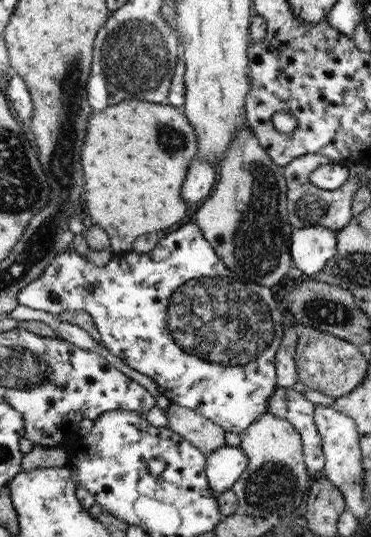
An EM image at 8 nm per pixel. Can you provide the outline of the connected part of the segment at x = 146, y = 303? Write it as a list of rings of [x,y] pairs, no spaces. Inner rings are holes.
[[[187,223],[166,234],[161,238],[160,243],[148,253],[136,253],[129,250],[114,254],[103,267],[94,266],[78,254],[75,249],[69,248],[69,250],[58,254],[46,266],[44,274],[20,289],[17,299],[19,304],[24,304],[24,306],[36,310],[43,310],[55,316],[64,311],[85,310],[98,327],[100,340],[114,356],[121,358],[130,368],[146,374],[148,378],[152,378],[158,385],[161,395],[166,396],[172,403],[194,409],[214,424],[221,426],[226,432],[235,432],[236,434],[244,432],[252,422],[256,422],[256,418],[268,413],[268,398],[274,394],[277,386],[274,358],[278,348],[280,348],[282,334],[285,333],[287,314],[280,308],[279,302],[274,299],[270,287],[257,285],[255,282],[249,281],[242,275],[228,269],[224,262],[220,261],[214,248],[205,240],[202,230],[198,229],[195,223]]]

